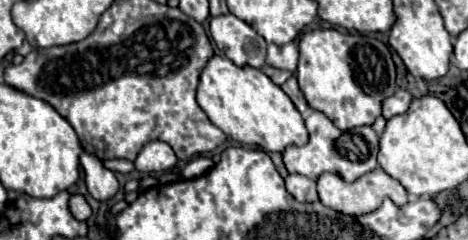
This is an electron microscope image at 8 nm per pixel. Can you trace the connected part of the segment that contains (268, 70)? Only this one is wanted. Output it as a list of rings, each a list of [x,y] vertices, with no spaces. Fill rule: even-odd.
[[[264,65],[262,71],[264,71],[276,85],[282,85],[282,83],[292,75],[292,73],[288,73],[288,71],[280,71],[280,69],[274,69],[274,67],[270,67],[270,65]]]

